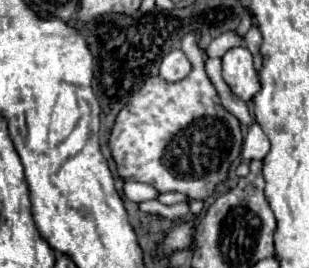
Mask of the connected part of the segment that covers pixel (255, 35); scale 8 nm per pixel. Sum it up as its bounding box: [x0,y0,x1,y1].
[244,24,262,68]

